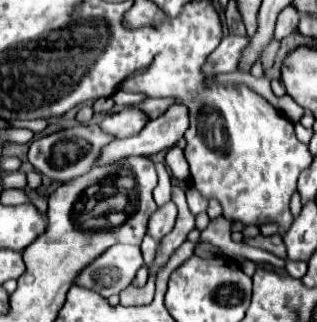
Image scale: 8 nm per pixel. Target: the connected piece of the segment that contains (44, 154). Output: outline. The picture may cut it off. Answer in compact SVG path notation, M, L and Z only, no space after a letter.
M79 124L75 128L61 130L61 132L45 136L45 138L33 140L27 156L39 174L43 174L51 180L57 180L57 182L67 182L67 180L73 180L73 178L89 172L91 164L95 164L95 160L99 158L103 144L109 144L111 140L115 140L115 136L107 136L107 132L103 132L97 124Z

